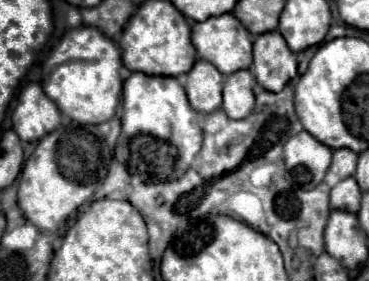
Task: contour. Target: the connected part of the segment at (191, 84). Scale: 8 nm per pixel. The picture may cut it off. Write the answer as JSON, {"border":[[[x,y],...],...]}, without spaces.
{"border":[[[197,60],[195,66],[187,72],[185,84],[191,108],[203,114],[221,108],[223,80],[223,74],[213,64],[209,64],[207,60]]]}

